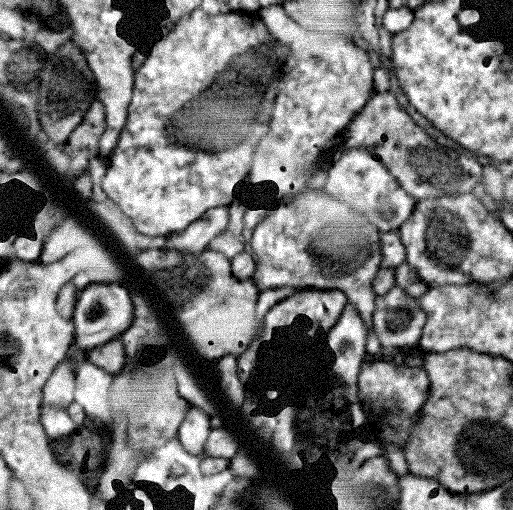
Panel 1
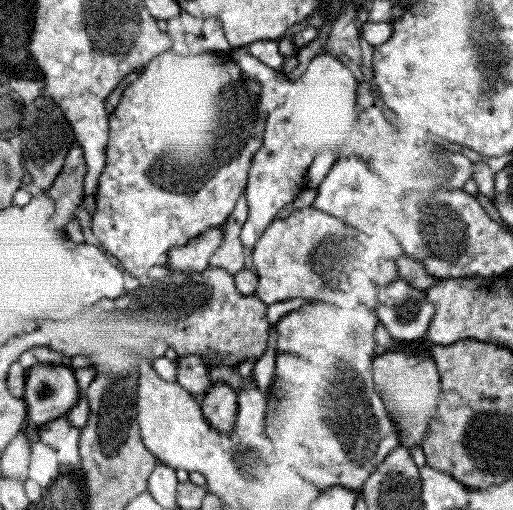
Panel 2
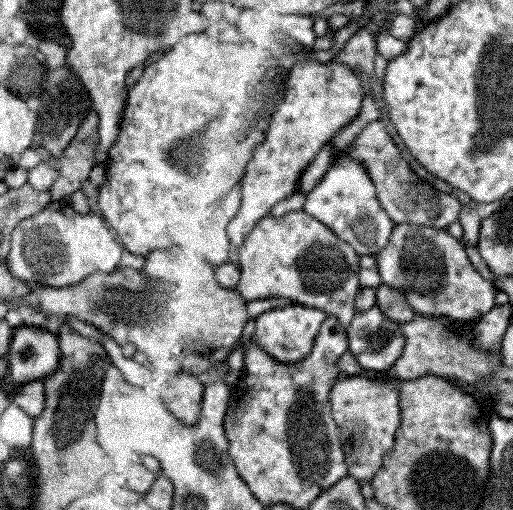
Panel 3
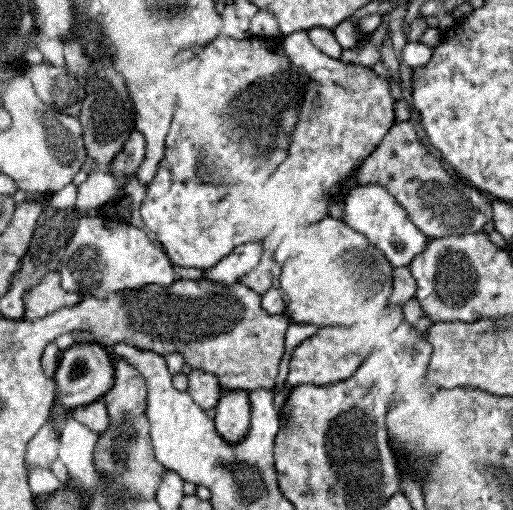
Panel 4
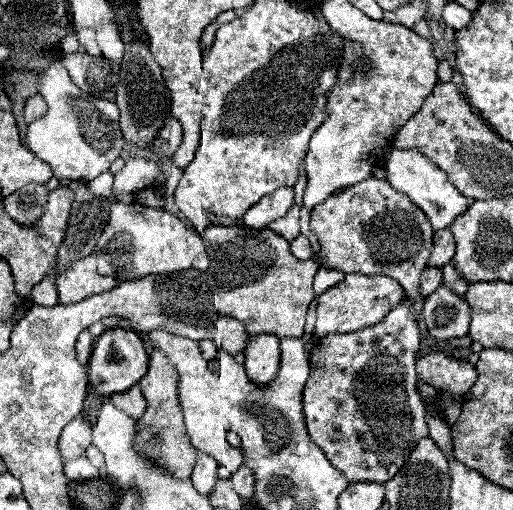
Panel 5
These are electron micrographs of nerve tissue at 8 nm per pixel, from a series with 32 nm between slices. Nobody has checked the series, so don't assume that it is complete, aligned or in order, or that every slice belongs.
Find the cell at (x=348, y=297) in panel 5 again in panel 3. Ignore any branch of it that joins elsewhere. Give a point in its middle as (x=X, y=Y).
(x=288, y=334)

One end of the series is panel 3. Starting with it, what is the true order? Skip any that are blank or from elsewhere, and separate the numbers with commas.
3, 2, 1, 4, 5

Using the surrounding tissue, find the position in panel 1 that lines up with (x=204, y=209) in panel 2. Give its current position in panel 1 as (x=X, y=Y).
(x=207, y=191)

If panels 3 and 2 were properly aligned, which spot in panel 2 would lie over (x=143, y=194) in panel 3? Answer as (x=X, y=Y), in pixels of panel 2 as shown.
(x=135, y=217)

